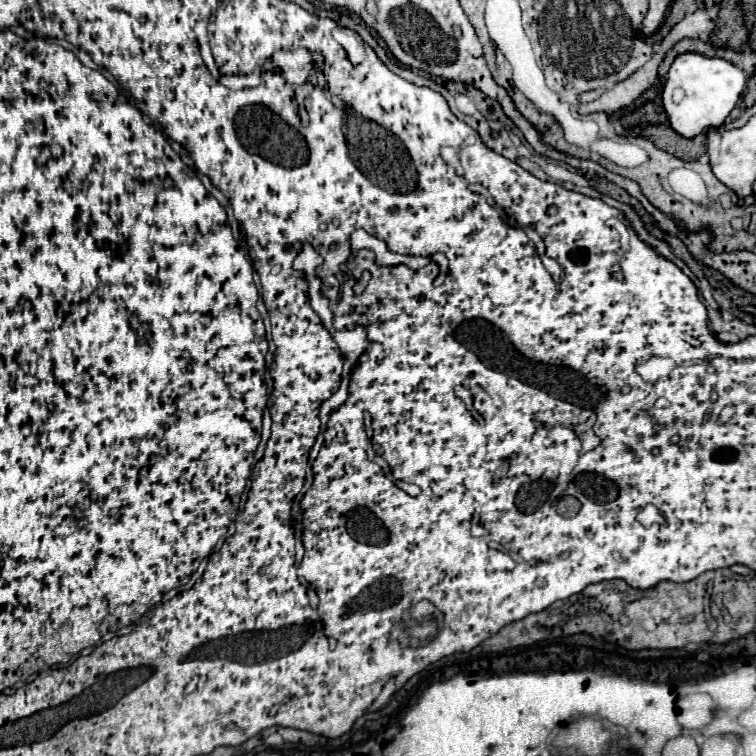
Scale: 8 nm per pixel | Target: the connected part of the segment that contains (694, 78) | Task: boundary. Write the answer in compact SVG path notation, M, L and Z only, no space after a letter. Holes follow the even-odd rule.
M686 52L676 56L662 92L664 110L668 114L670 126L684 138L694 138L710 128L720 128L728 114L732 112L732 108L736 106L744 86L746 86L744 72L724 58L708 58L698 52ZM676 88L682 88L686 92L686 98L680 104L674 104L672 100L672 92Z

